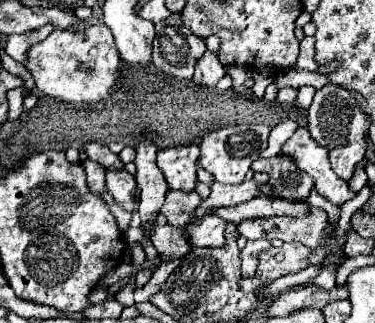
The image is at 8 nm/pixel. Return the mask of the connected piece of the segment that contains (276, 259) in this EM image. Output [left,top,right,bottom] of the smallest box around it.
[239,243,309,293]

